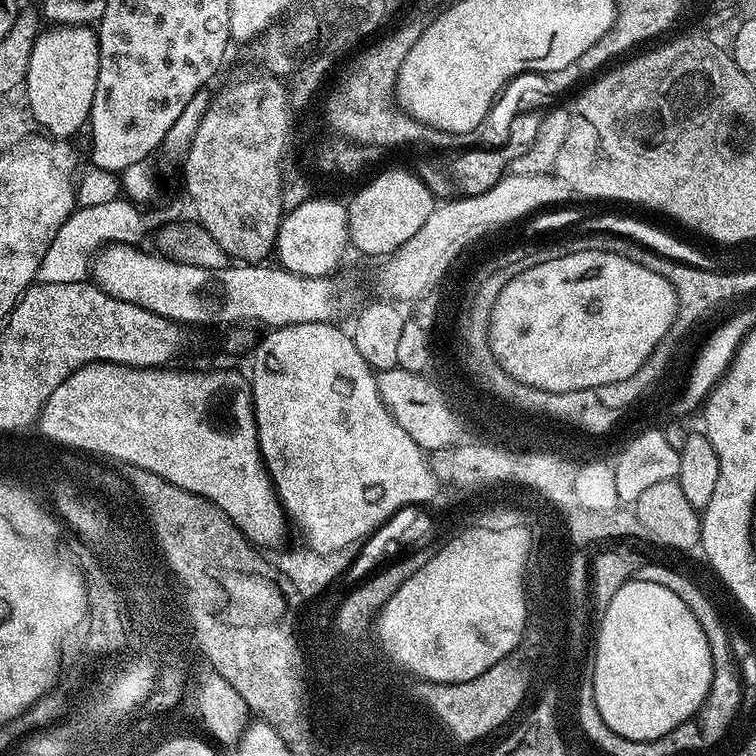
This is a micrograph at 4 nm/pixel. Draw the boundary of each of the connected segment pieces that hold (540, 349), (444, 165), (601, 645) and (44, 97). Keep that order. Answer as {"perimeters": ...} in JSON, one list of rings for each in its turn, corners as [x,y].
{"perimeters":[[[[582,250],[574,254],[554,257],[541,265],[525,270],[516,278],[510,278],[498,298],[494,302],[493,313],[490,314],[489,344],[492,347],[496,361],[506,370],[506,374],[520,384],[525,384],[542,391],[564,392],[574,390],[596,389],[607,383],[618,383],[630,378],[649,358],[653,350],[672,332],[672,324],[676,320],[677,303],[676,287],[671,285],[660,273],[631,261],[627,256],[616,253],[603,253],[599,250]]],[[[524,112],[512,120],[512,129],[508,132],[508,141],[501,148],[472,148],[464,152],[460,160],[440,160],[426,175],[426,183],[441,201],[465,199],[468,196],[484,194],[511,169],[516,161],[538,138],[538,126],[541,117],[532,112]]],[[[633,578],[620,587],[618,594],[614,594],[614,598],[610,598],[610,602],[602,609],[601,616],[604,617],[600,620],[600,633],[597,631],[594,636],[595,659],[592,661],[592,670],[594,702],[598,706],[598,714],[602,714],[602,722],[606,722],[606,726],[610,726],[614,734],[622,734],[622,738],[657,740],[667,736],[682,722],[693,719],[704,699],[708,697],[708,691],[712,685],[712,655],[710,646],[706,642],[706,634],[702,626],[698,626],[698,618],[694,618],[690,606],[686,606],[686,602],[682,602],[682,598],[674,594],[674,590],[666,590],[666,586],[658,586],[658,582],[642,582]]],[[[75,22],[41,31],[36,37],[28,73],[23,87],[32,111],[32,119],[52,138],[72,138],[80,127],[89,123],[94,86],[98,86],[100,38],[91,27]]]]}

